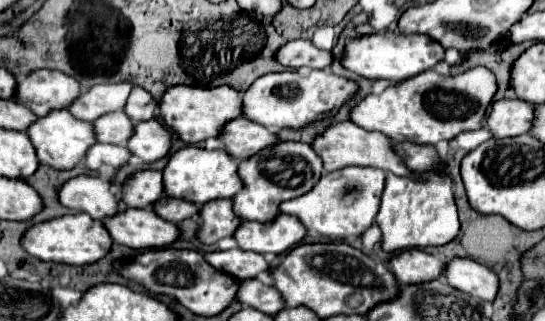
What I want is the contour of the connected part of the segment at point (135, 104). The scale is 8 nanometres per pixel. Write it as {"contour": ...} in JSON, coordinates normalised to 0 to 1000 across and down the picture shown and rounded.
{"contour":[[[246,268],[235,299],[235,318],[228,330],[228,349],[235,355],[235,368],[242,380],[257,380],[257,374],[283,368],[286,330],[290,330],[290,318],[275,312],[275,293],[268,293],[268,280],[261,280],[257,268]]]}

